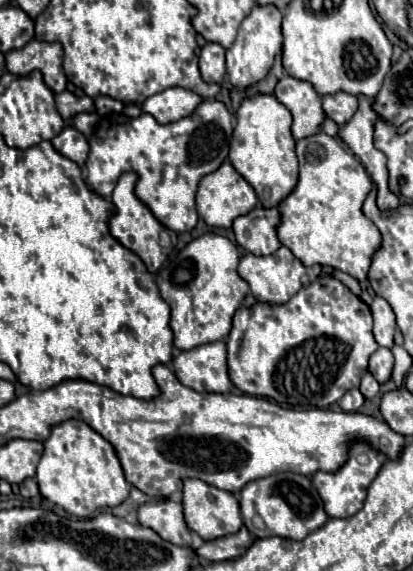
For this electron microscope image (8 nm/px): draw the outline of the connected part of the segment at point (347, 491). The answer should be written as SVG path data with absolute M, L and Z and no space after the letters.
M353 441L349 447L347 461L335 473L321 473L321 471L313 473L311 481L313 481L313 487L317 489L319 497L323 499L325 513L329 517L351 517L351 515L355 515L361 509L365 495L367 495L367 489L369 489L371 481L375 479L375 475L379 473L385 459L387 457L381 451L377 451L375 447L371 447L369 443Z

